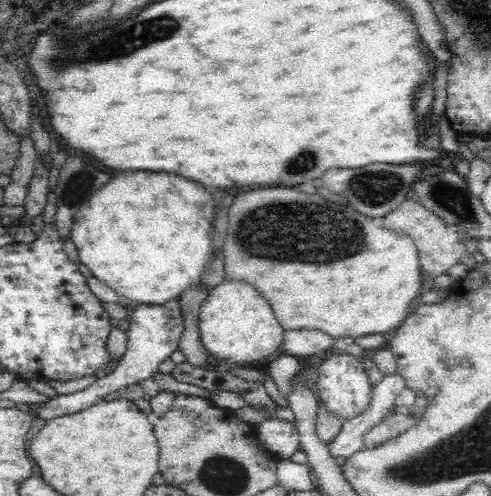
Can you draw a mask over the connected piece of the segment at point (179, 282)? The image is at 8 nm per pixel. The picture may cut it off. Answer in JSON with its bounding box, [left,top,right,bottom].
[70,170,214,305]

